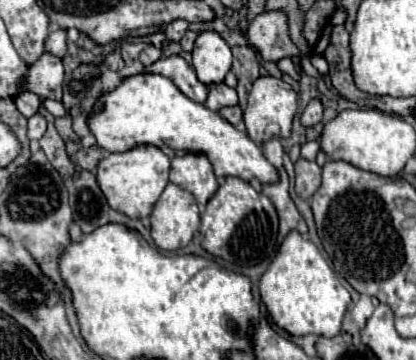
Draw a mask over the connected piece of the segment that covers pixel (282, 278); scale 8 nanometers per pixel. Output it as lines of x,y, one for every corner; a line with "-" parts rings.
294,230
284,238
276,258
262,274
258,288
276,326
292,336
318,334
332,338
340,332
342,318
350,304
350,292
345,288
345,283
346,280
334,271
323,246
316,248

